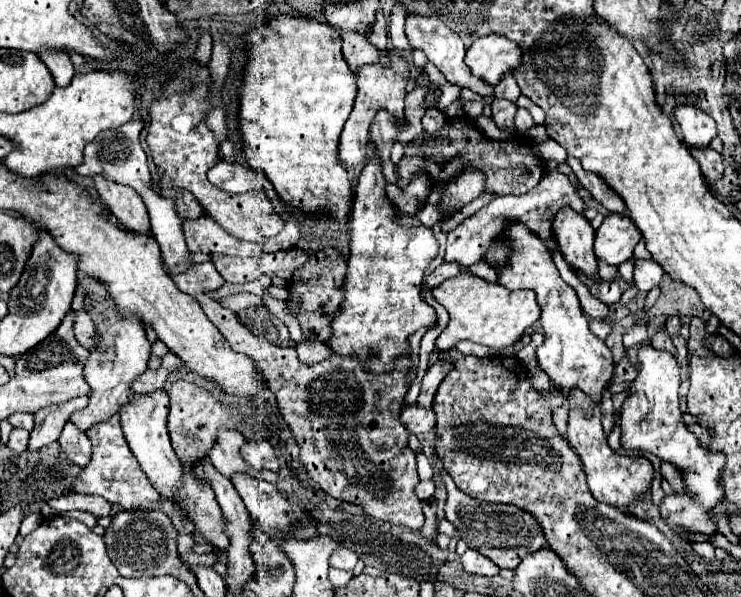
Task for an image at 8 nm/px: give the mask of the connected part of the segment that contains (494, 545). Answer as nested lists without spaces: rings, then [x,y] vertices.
[[[435,455],[435,465],[439,467],[439,473],[447,487],[445,517],[455,525],[457,533],[471,549],[489,557],[501,569],[515,569],[527,553],[533,553],[535,549],[541,549],[543,545],[547,545],[545,533],[541,533],[541,525],[533,521],[531,513],[525,513],[523,509],[517,509],[513,505],[497,505],[497,503],[471,499],[469,495],[461,493],[461,489],[455,487],[451,475],[443,469],[439,455]]]

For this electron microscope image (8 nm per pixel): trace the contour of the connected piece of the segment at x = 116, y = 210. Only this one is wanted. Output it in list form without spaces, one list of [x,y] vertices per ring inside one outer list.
[[[93,175],[93,183],[101,201],[111,209],[115,217],[121,219],[127,229],[135,233],[149,233],[151,225],[147,209],[135,189],[129,189],[127,185],[119,185],[115,181],[107,181],[101,175]]]

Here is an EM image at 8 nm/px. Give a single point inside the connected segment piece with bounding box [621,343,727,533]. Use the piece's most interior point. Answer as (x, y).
(651, 418)

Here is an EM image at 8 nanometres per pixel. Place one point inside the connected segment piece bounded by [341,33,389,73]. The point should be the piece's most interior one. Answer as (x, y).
(360, 52)

